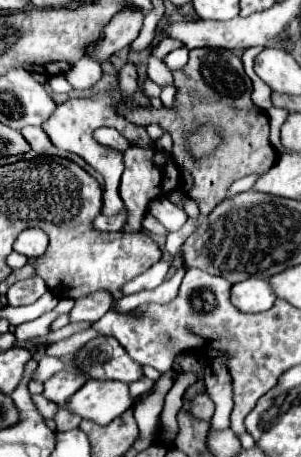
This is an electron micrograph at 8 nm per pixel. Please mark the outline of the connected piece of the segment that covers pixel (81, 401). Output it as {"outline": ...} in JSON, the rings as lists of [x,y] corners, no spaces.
{"outline":[[[87,379],[87,383],[69,397],[65,409],[73,415],[79,415],[81,419],[107,425],[115,417],[125,413],[131,405],[133,397],[127,383]]]}

